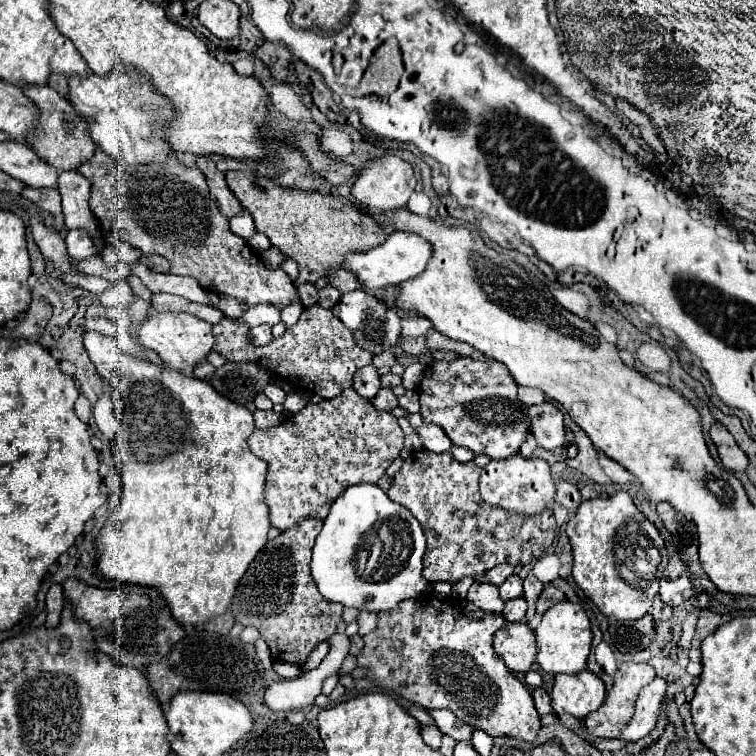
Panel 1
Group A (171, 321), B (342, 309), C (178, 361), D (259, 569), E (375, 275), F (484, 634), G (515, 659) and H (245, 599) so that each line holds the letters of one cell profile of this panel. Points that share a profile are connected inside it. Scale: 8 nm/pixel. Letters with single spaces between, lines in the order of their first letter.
A C
B
D H
E
F
G

